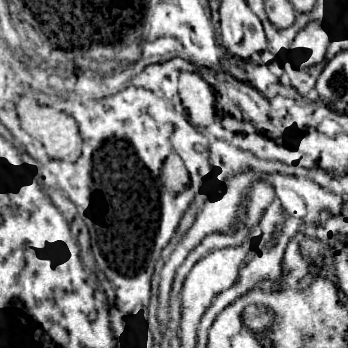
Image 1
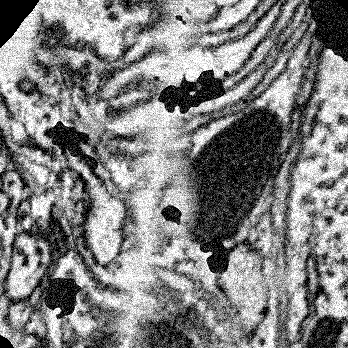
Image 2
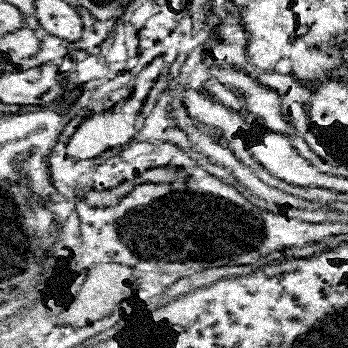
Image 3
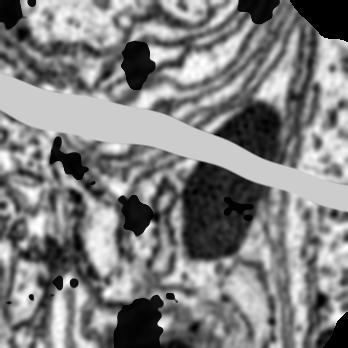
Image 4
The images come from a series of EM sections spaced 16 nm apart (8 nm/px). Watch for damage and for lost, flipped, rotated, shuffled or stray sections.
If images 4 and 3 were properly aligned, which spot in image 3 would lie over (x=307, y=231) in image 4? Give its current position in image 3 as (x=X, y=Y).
(x=191, y=319)

